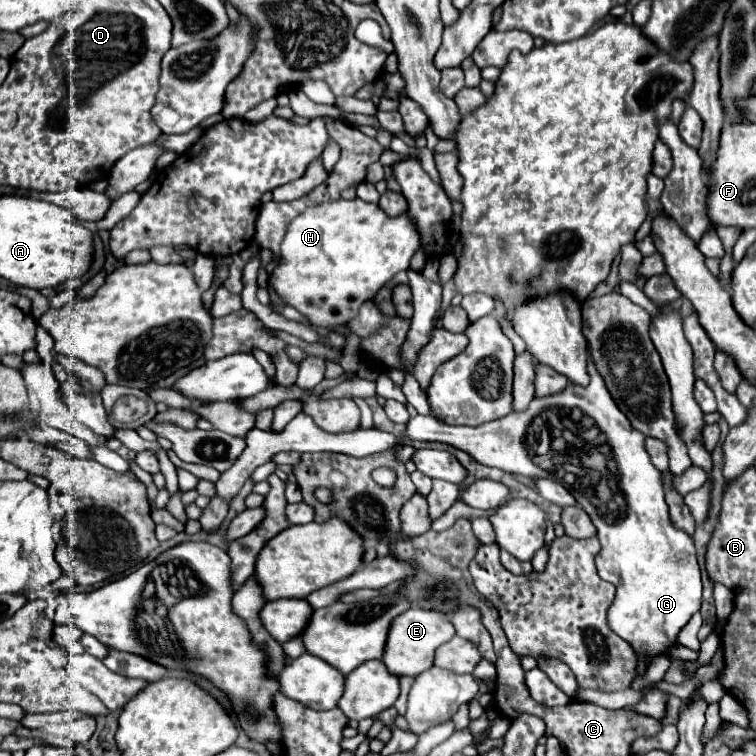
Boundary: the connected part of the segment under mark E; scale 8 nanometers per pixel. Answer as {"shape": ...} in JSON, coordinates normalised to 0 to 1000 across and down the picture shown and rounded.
{"shape":[[[541,806],[530,811],[515,832],[515,845],[507,864],[507,877],[515,882],[520,893],[544,893],[552,896],[562,885],[573,882],[575,858],[591,851],[602,840],[599,824],[586,811],[573,811],[565,806]]]}

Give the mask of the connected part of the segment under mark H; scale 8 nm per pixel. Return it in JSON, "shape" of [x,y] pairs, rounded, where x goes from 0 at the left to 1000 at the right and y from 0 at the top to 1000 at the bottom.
{"shape":[[[446,263],[403,276],[380,298],[377,316],[372,321],[356,380],[380,403],[390,406],[411,430],[433,435],[456,435],[456,430],[475,414],[475,406],[493,396],[496,388],[528,358],[541,356],[541,345],[557,324],[554,306],[544,295],[541,284],[515,290],[501,271],[483,269],[478,263]]]}

